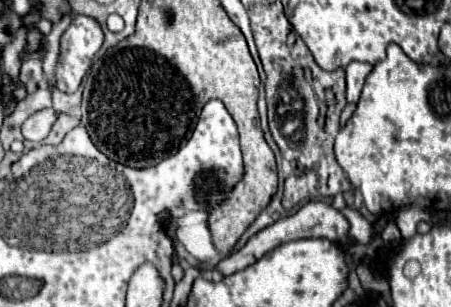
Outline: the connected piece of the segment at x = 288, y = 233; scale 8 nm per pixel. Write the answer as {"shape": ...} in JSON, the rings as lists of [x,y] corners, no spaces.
{"shape":[[[308,201],[304,207],[300,207],[300,211],[298,211],[296,215],[290,215],[290,217],[286,217],[286,219],[282,219],[282,221],[276,221],[274,225],[270,225],[270,227],[258,231],[240,251],[236,251],[236,253],[224,257],[224,259],[216,265],[216,269],[218,269],[224,277],[228,277],[228,275],[232,275],[232,273],[236,273],[236,271],[242,271],[242,269],[250,267],[250,265],[256,263],[262,255],[266,255],[266,253],[272,251],[274,247],[278,247],[278,245],[282,245],[282,243],[286,243],[286,241],[292,241],[292,239],[324,237],[324,239],[330,239],[330,241],[334,241],[334,243],[338,243],[338,245],[344,245],[344,243],[348,241],[348,231],[350,231],[350,223],[348,223],[348,219],[344,217],[342,211],[334,209],[330,203],[324,203],[324,201]]]}

